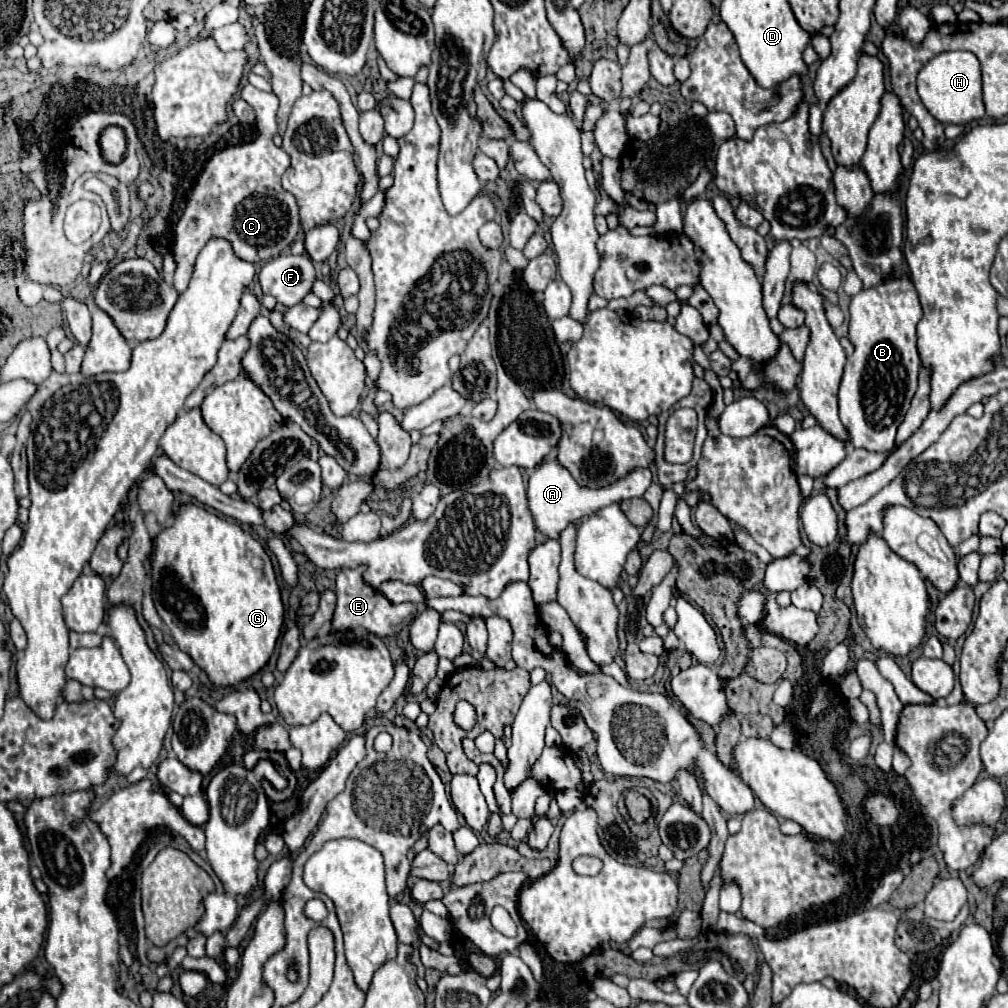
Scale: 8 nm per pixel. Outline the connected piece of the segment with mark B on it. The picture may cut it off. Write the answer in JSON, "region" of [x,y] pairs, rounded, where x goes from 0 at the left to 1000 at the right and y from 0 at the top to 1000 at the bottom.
{"region":[[[899,272],[895,276],[877,278],[845,296],[841,335],[849,347],[837,365],[831,401],[833,417],[841,425],[847,444],[859,444],[863,448],[887,444],[889,427],[911,385],[913,353],[909,345],[909,321],[913,315],[915,304]]]}

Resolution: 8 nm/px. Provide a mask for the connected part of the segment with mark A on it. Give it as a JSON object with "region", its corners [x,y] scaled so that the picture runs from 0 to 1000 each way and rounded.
{"region":[[[544,454],[540,456],[524,474],[524,506],[530,514],[530,522],[532,526],[542,532],[542,534],[556,534],[558,526],[563,520],[571,520],[573,516],[585,512],[589,506],[603,502],[607,498],[615,498],[615,496],[623,496],[629,492],[637,492],[641,488],[641,484],[647,478],[647,470],[643,464],[635,464],[635,466],[625,466],[619,474],[611,476],[605,482],[599,484],[583,484],[583,482],[575,482],[567,470],[556,462],[556,458],[552,458],[552,454]]]}

